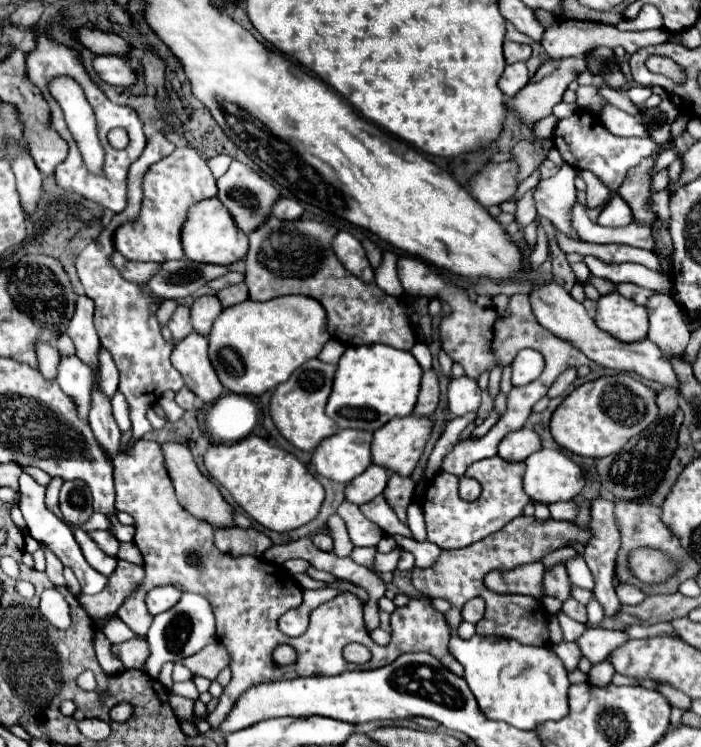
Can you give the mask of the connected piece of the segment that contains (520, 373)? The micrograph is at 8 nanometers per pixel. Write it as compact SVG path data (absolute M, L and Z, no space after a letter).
M521 350L513 360L513 386L525 386L539 378L545 368L545 360L535 350Z

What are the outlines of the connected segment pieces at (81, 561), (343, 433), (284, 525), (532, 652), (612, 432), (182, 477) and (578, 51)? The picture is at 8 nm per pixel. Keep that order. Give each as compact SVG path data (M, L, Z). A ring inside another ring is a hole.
M21 474L19 476L19 488L21 488L21 506L19 508L21 508L21 512L23 512L25 520L27 520L29 534L39 544L43 544L45 548L49 548L63 562L63 566L67 566L67 568L73 570L73 574L77 576L77 580L81 584L83 594L99 594L105 588L107 578L103 574L91 570L91 566L87 566L87 560L83 558L83 554L79 550L79 544L73 538L73 532L65 526L63 520L59 520L51 510L47 510L47 506L45 506L45 486L37 484L29 474Z
M339 430L313 452L311 470L335 482L351 482L371 464L371 432Z
M259 436L235 444L213 444L205 454L207 472L229 490L233 500L261 526L275 532L289 532L311 522L323 504L325 490L319 480L293 454L271 446Z
M475 634L471 640L461 640L459 636L451 636L449 642L449 652L465 666L463 678L467 680L471 692L475 694L481 712L489 720L503 720L519 730L537 730L537 726L545 724L547 720L561 720L569 714L569 700L567 700L567 690L569 690L569 680L567 680L567 670L559 656L547 648L547 646L523 646L515 640L505 640L505 638L483 638Z
M629 374L601 376L577 386L553 412L551 434L555 442L579 456L603 458L619 452L625 442L643 432L657 418L657 392Z
M165 442L165 444L161 444L161 450L163 450L163 458L165 458L165 468L167 468L173 488L177 492L179 504L193 516L203 518L213 526L233 526L233 518L231 518L233 508L225 502L221 492L217 490L217 486L199 472L199 468L191 456L191 450L179 442Z
M557 20L551 28L545 30L543 36L543 46L551 58L583 57L587 50L595 46L623 46L627 54L637 52L639 48L645 48L649 44L661 44L667 42L669 34L663 30L639 30L639 32L619 32L615 26L601 26L601 24L591 24L591 22L561 22Z

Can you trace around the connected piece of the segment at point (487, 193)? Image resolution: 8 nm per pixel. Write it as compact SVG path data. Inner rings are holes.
M501 162L487 164L483 170L473 174L469 182L469 190L485 208L493 204L501 204L515 196L517 192L517 164Z

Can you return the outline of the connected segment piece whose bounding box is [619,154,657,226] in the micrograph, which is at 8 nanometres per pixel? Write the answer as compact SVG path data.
M657 154L655 158L645 158L643 162L639 162L639 166L633 166L627 172L623 186L619 188L619 196L633 210L635 222L647 226L653 226L653 222L657 220L657 214L651 210L651 170L655 168L655 160Z

